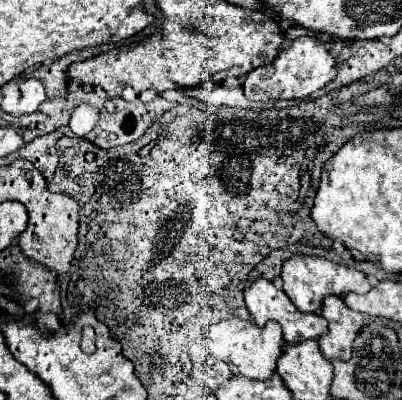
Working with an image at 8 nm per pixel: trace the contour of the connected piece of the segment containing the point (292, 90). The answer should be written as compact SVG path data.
M301 36L275 56L271 64L259 66L245 78L245 96L249 100L287 100L287 98L305 98L311 92L327 86L337 76L337 60L327 52L327 44L317 38Z

